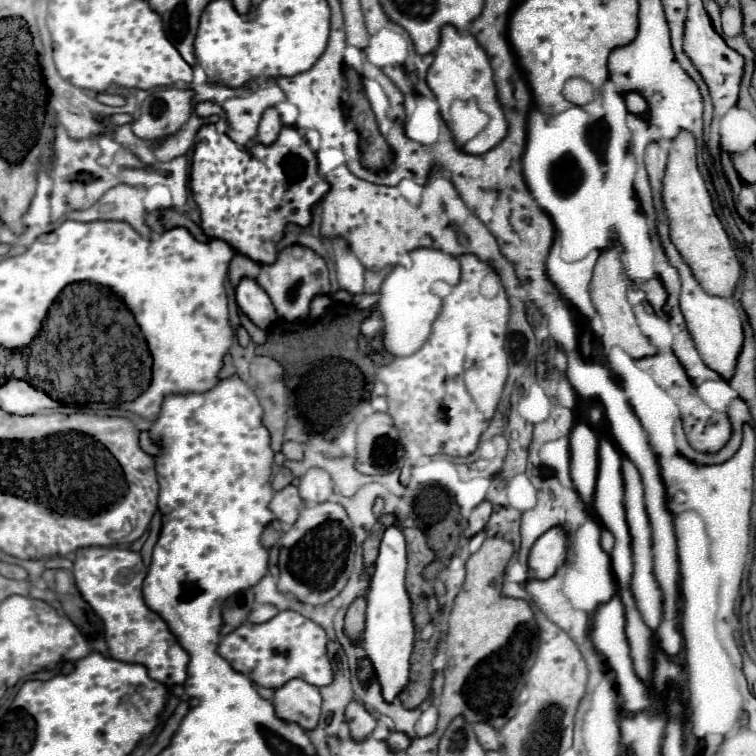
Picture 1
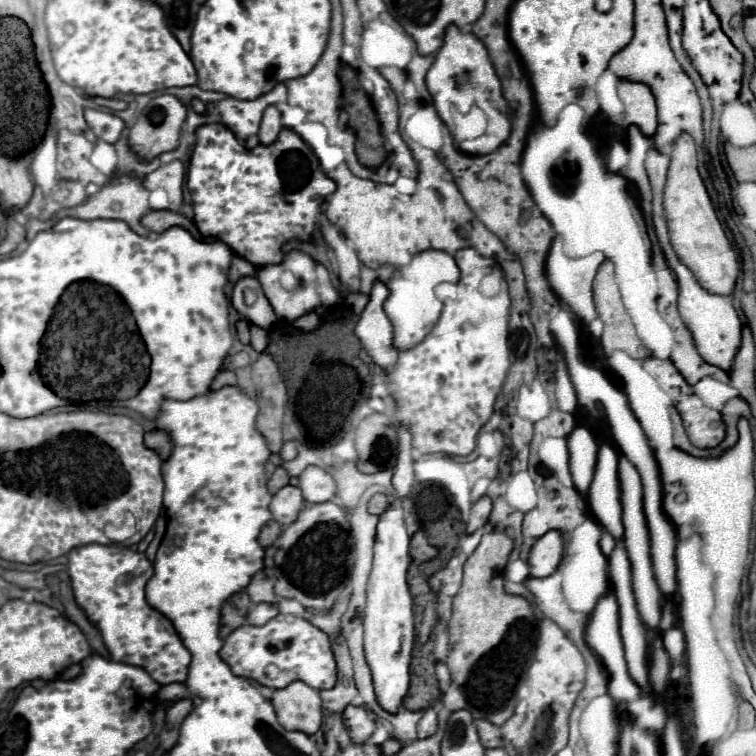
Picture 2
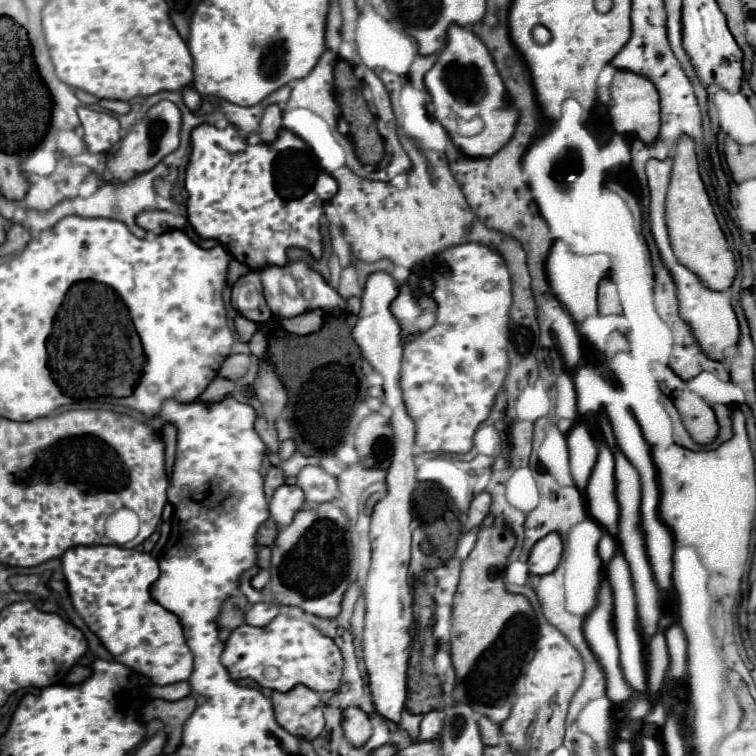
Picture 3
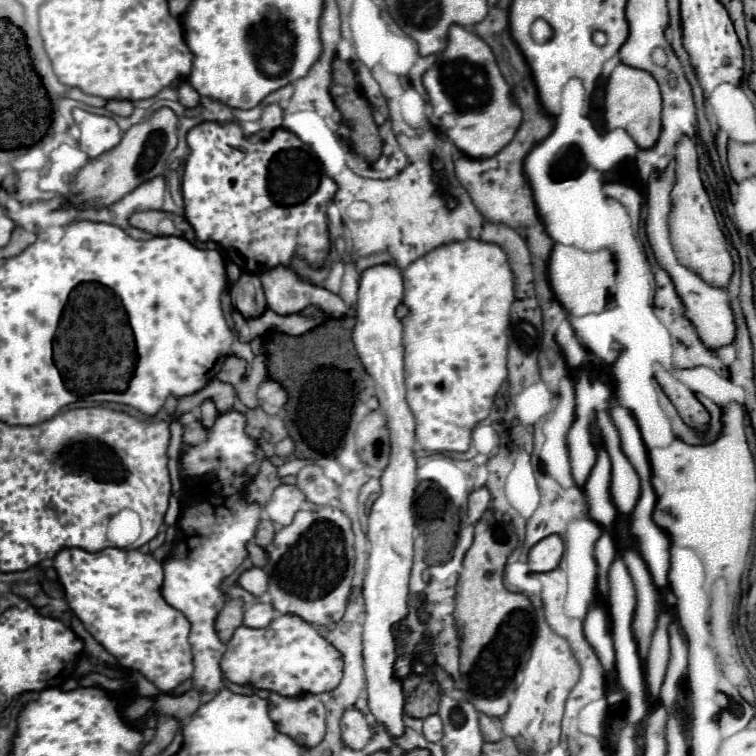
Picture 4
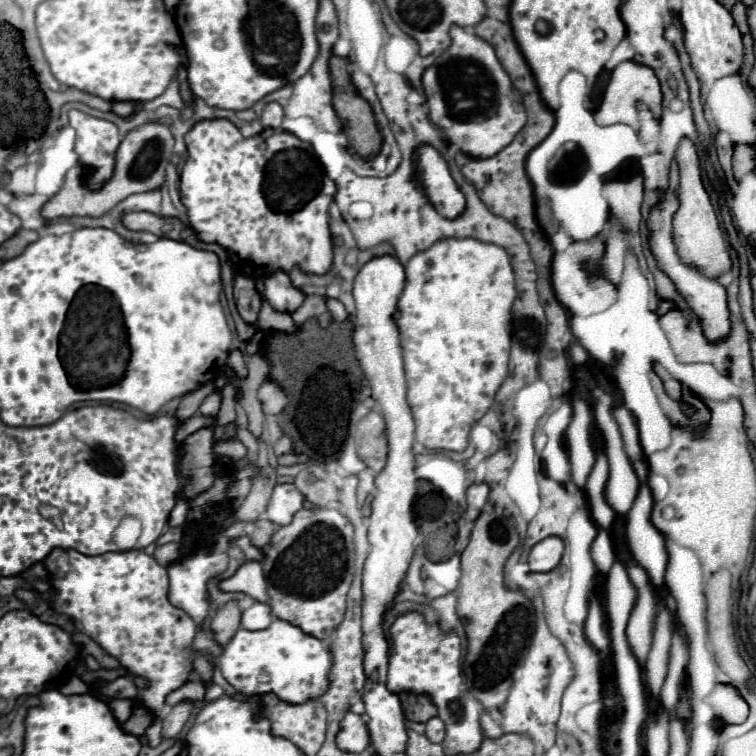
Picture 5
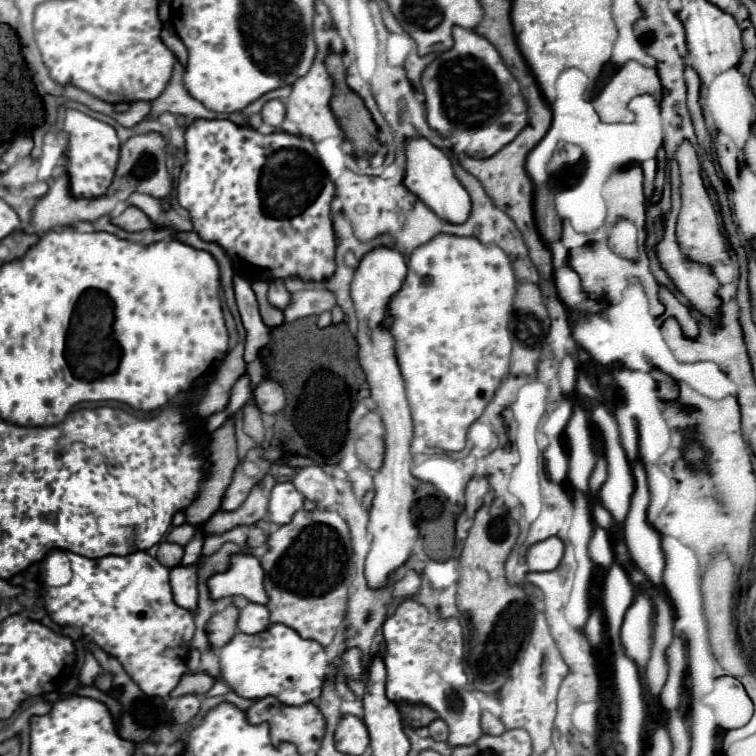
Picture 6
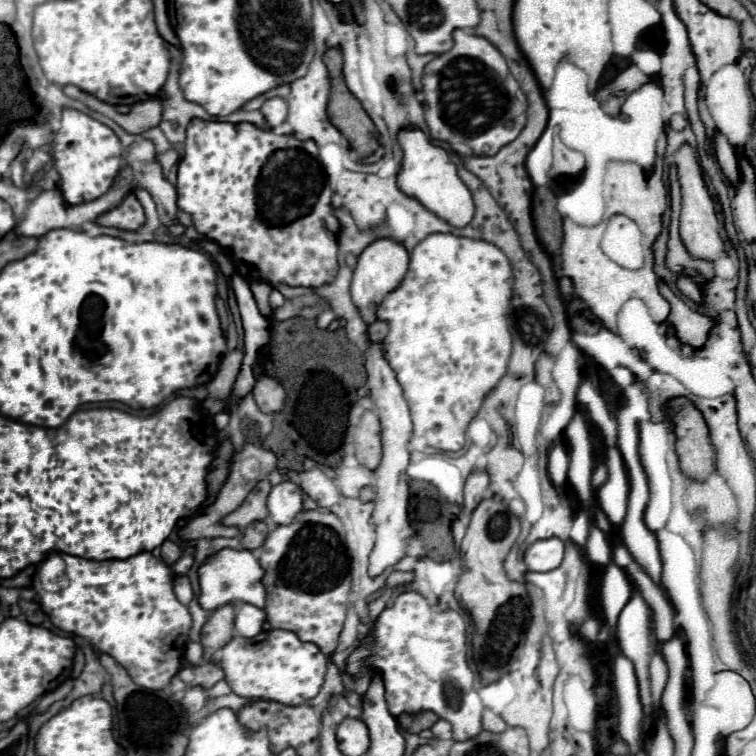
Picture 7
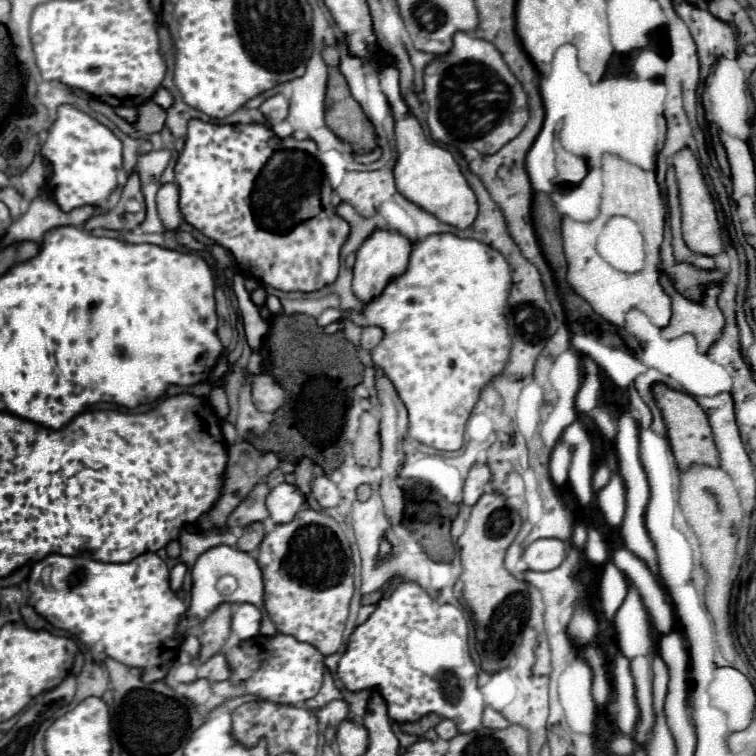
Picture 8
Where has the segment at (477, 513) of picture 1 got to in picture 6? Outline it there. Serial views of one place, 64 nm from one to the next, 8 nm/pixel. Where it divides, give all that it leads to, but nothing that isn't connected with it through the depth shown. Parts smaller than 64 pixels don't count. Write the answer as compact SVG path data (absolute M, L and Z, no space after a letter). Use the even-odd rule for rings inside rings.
M474 478L466 486L466 514L474 518L476 510L484 504L484 496L488 494L488 480L486 478Z

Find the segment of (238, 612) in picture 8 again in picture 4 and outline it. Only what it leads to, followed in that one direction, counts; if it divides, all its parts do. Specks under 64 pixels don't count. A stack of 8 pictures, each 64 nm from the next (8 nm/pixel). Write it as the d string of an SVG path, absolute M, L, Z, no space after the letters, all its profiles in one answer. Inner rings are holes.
M256 602L254 606L250 606L250 608L244 612L244 626L264 628L264 626L268 626L276 616L278 616L278 612L272 608L272 604Z

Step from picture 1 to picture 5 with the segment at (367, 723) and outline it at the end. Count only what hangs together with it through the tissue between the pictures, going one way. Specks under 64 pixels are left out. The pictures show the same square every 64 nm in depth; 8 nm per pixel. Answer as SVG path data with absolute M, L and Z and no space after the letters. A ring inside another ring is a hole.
M346 712L340 722L340 732L336 736L338 748L346 752L362 752L370 744L370 732L360 714Z

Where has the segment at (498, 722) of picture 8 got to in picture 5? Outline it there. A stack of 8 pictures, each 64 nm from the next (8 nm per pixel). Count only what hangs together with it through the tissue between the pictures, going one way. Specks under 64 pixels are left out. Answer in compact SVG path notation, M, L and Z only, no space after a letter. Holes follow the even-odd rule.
M482 712L480 726L482 726L482 732L484 732L486 738L500 738L504 734L502 728L500 728L500 724L488 712Z

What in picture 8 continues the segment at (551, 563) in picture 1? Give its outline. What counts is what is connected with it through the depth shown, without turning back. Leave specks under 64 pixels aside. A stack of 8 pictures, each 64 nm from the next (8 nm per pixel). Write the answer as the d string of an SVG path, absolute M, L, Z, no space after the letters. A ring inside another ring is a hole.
M544 538L544 540L532 542L524 550L522 558L524 558L528 570L554 570L566 558L566 548L564 548L562 540Z

